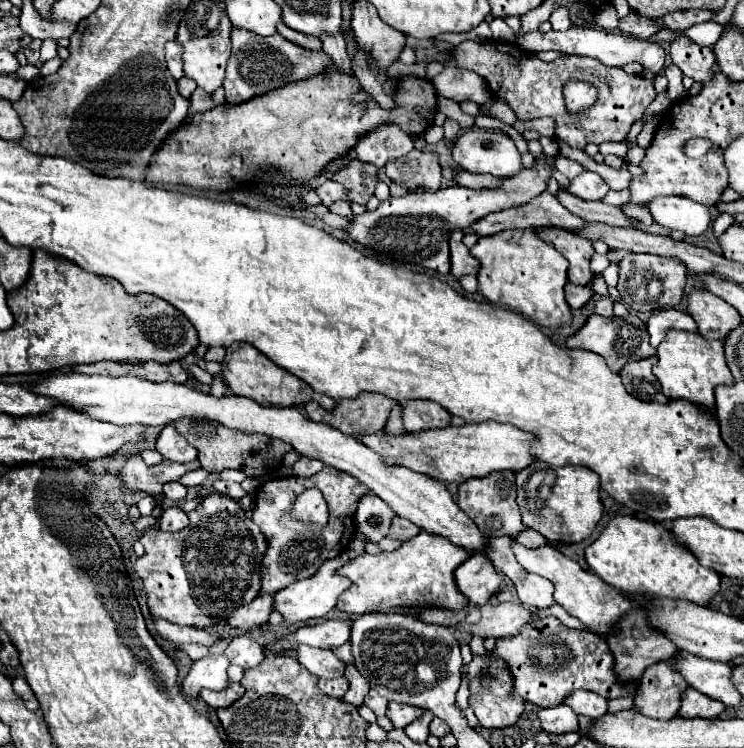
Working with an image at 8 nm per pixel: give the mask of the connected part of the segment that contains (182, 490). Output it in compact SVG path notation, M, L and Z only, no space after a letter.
M170 481L164 485L164 495L166 495L166 499L178 503L186 497L186 487L180 481Z

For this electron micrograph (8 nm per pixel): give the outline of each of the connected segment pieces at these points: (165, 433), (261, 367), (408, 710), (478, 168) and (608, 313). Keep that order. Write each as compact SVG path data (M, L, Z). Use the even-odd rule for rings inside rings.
M166 425L156 441L156 451L170 461L188 463L196 459L196 449L176 431L174 425Z
M232 343L226 349L226 357L222 361L222 379L228 383L234 395L250 397L258 401L260 405L278 405L278 407L296 407L308 401L316 401L324 409L334 409L336 401L316 393L306 383L302 383L298 377L290 375L288 371L282 371L282 367L276 367L266 355L262 355L258 349L254 349L250 343Z
M390 703L388 711L386 711L386 715L394 723L394 727L402 727L402 729L406 725L410 725L412 721L420 719L422 713L424 713L424 709L414 707L414 705L402 705L402 703Z
M474 127L458 137L458 141L454 143L454 149L452 149L452 157L462 169L466 169L470 173L490 173L490 175L500 177L500 179L512 177L512 175L520 173L524 167L520 151L516 149L514 141L506 133L478 129L478 127Z
M600 297L594 305L594 313L602 315L602 317L612 317L612 299L610 297Z

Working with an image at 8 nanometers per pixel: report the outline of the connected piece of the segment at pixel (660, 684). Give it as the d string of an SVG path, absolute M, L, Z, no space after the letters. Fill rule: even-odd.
M662 661L650 665L642 679L638 693L634 697L634 707L654 715L658 719L670 719L678 715L682 693L688 687L684 677L674 669L672 661Z

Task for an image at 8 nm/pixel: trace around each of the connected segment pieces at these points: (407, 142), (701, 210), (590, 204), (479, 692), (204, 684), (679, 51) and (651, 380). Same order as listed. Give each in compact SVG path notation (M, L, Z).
M384 123L358 137L354 151L360 161L384 167L394 157L402 157L412 151L412 137L404 133L396 123Z
M688 197L654 199L648 209L654 221L686 235L702 235L710 225L710 209Z
M558 191L556 199L568 211L572 211L574 215L578 215L586 221L600 221L600 223L608 223L608 225L614 225L614 227L628 227L628 229L634 229L640 223L638 219L624 215L620 207L606 205L602 201L582 201L582 199L570 195L568 191Z
M492 653L474 655L472 663L464 665L464 673L468 677L468 689L470 689L468 703L476 713L480 725L486 729L496 729L496 727L504 729L516 725L516 721L524 713L526 701L514 691L514 677L508 669L508 663L502 657L496 657Z
M220 653L220 655L208 655L204 659L198 659L192 663L190 673L182 681L182 689L188 697L198 697L200 689L207 688L220 691L226 688L228 675L226 669L230 665L230 659Z
M688 37L674 39L670 43L670 57L682 69L686 77L692 77L698 83L708 83L714 77L716 57L710 47L700 47Z
M648 357L642 361L634 361L628 363L622 371L622 383L626 387L626 391L634 397L638 397L640 401L658 401L658 403L666 403L668 397L660 391L660 383L652 373L652 367L656 363L656 357Z

